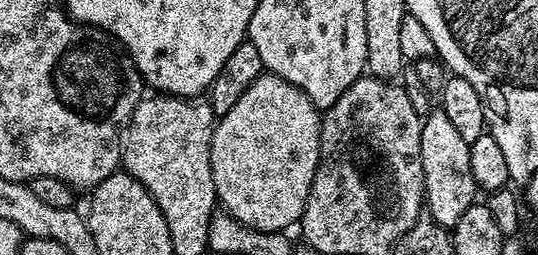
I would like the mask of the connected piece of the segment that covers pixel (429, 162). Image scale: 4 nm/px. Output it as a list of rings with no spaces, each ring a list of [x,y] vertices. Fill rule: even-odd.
[[[433,109],[422,119],[422,173],[427,214],[438,225],[453,228],[458,225],[462,213],[477,202],[478,188],[474,173],[470,173],[470,149],[462,136],[454,129],[450,117],[439,109]]]

